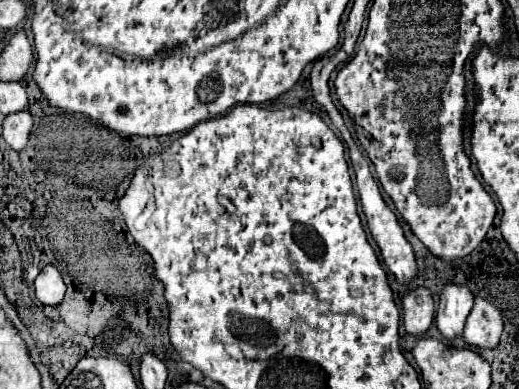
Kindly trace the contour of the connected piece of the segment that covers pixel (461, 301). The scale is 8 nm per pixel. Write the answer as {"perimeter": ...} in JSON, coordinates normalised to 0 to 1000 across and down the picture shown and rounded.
{"perimeter":[[[865,725],[846,756],[842,792],[842,843],[857,869],[877,869],[892,859],[896,817],[908,802],[911,756],[896,730]]]}

